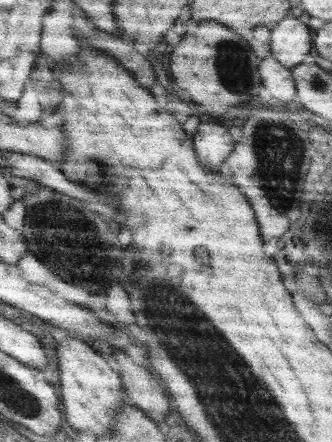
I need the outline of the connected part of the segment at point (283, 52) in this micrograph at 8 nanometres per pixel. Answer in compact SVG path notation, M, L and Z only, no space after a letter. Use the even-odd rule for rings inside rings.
M283 18L270 29L270 53L290 69L309 61L313 46L309 30L300 19Z

